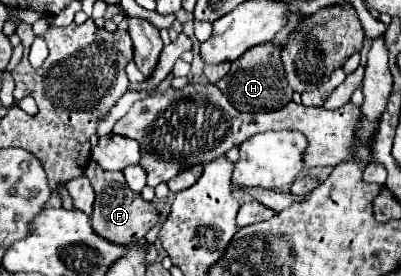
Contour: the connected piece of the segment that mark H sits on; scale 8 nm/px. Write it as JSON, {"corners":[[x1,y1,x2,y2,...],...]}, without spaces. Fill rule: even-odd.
{"corners":[[270,41,254,45,242,57,238,57,230,73,218,81,218,89,232,101,232,105,240,111,272,111,282,109,292,101,292,89,284,75,284,65,280,57,280,47,272,45]]}

